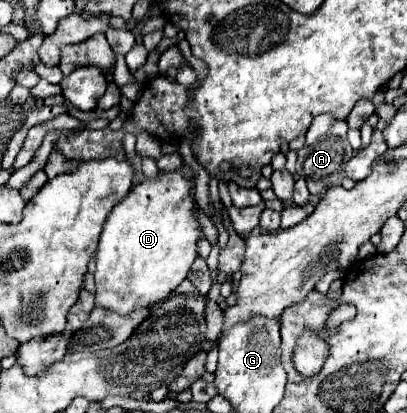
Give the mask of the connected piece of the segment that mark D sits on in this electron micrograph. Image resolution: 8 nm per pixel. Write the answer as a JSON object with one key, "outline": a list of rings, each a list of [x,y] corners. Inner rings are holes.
{"outline":[[[187,166],[179,172],[145,178],[111,210],[95,252],[95,304],[99,308],[129,316],[139,308],[163,302],[187,278],[197,258],[197,238],[203,234],[201,224],[191,214],[189,178]]]}

